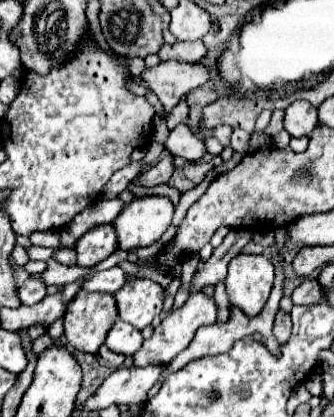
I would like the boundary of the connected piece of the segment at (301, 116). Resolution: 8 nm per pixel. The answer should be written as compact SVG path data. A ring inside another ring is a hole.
M297 100L285 110L285 130L291 136L309 136L317 124L317 108L305 100Z

